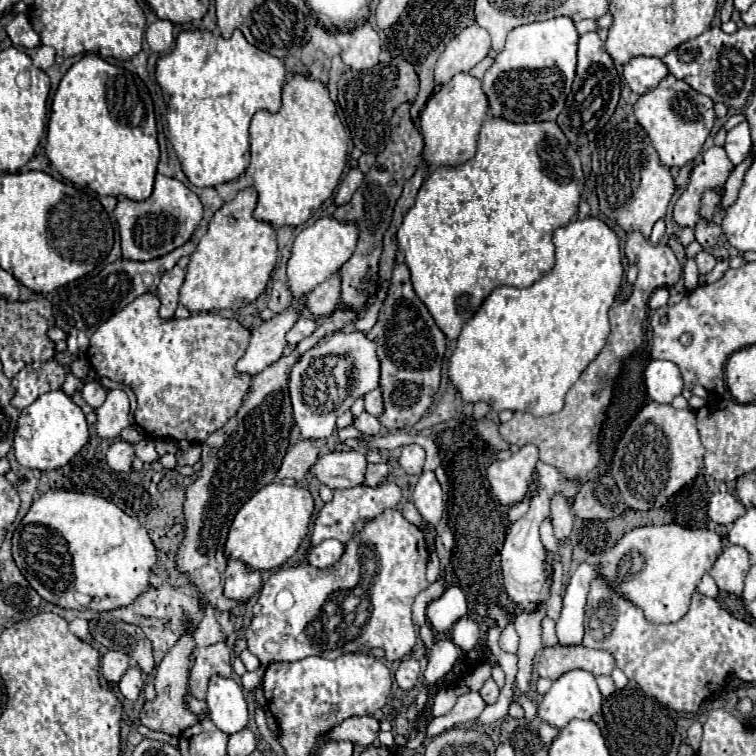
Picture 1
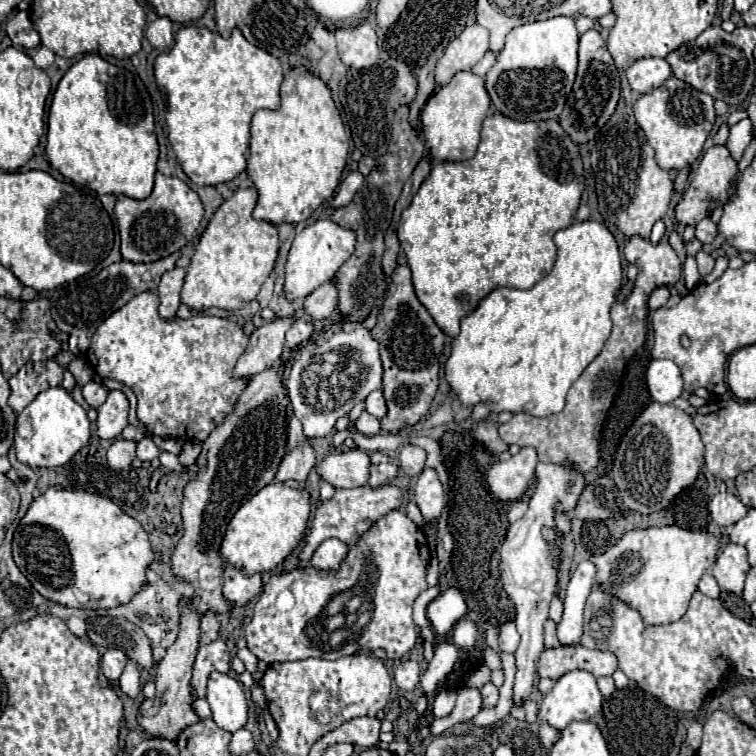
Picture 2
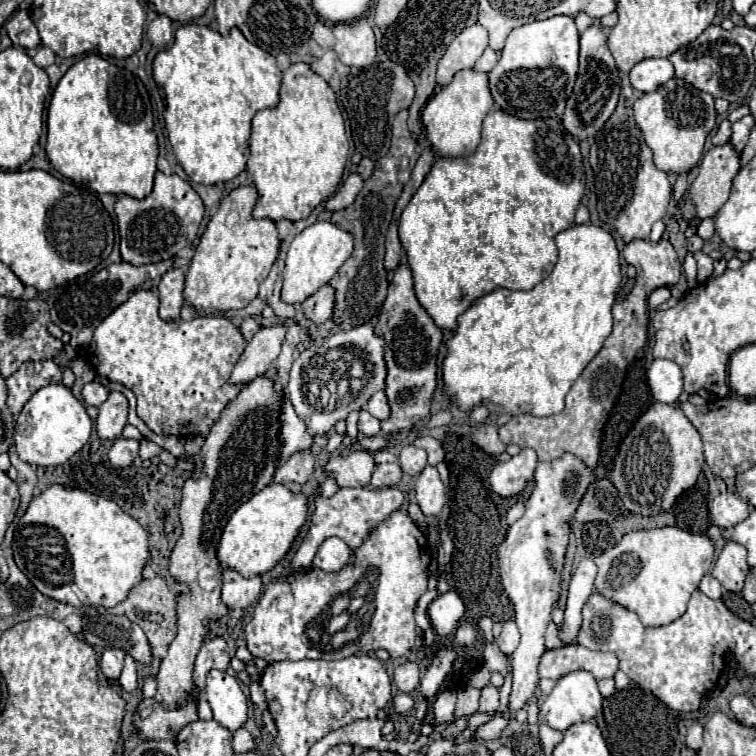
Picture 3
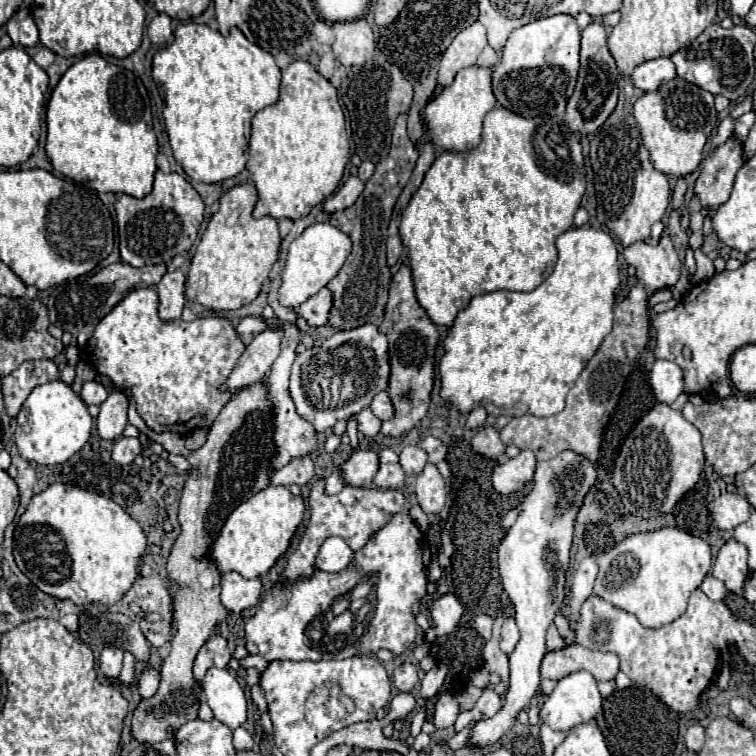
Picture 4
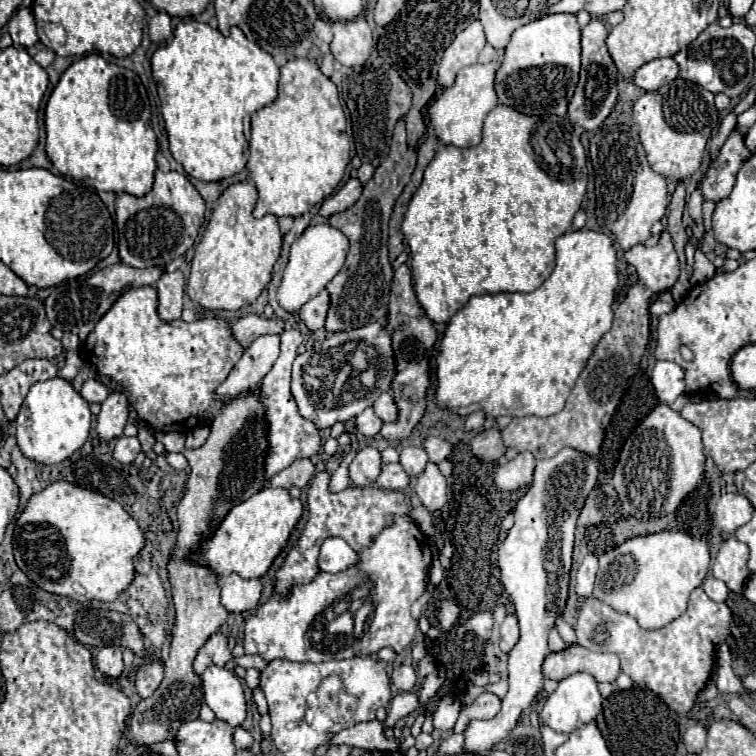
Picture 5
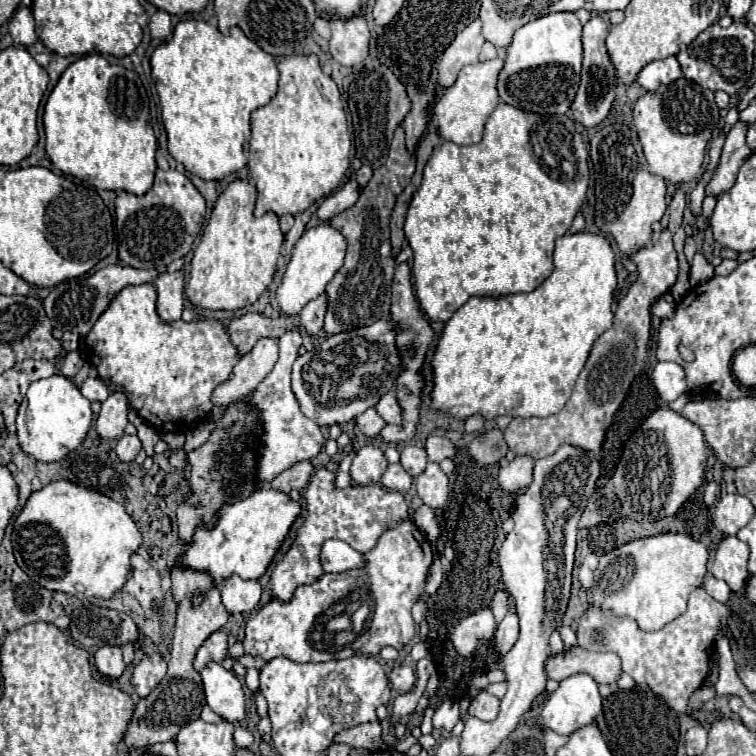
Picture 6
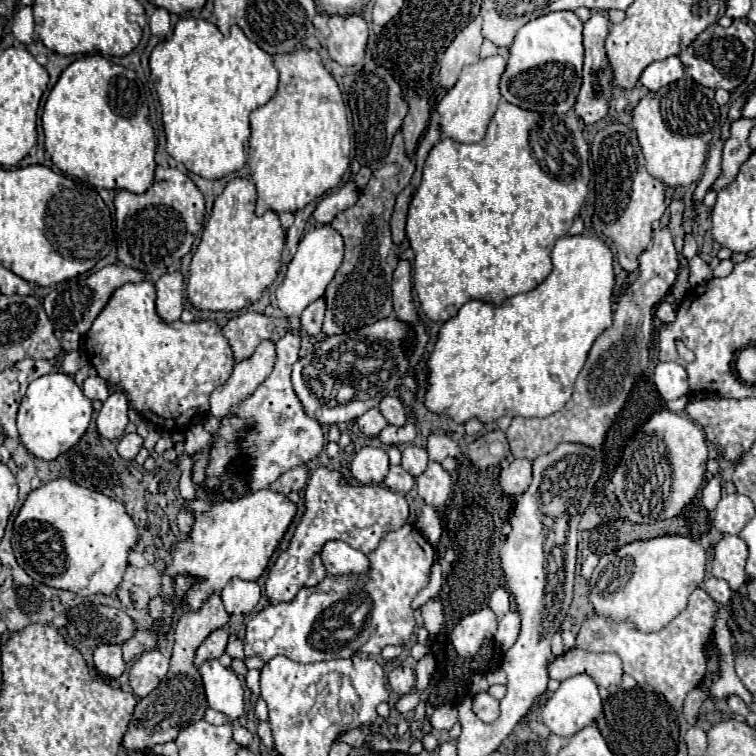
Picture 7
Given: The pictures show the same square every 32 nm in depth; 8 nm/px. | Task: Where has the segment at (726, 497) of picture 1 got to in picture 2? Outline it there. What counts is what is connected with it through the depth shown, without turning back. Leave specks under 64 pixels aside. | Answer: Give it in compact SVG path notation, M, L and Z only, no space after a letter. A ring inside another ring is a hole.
M720 492L712 498L710 502L710 516L712 520L726 528L726 526L732 526L736 524L738 520L742 520L744 516L748 514L748 508L740 502L738 496L734 494L728 494L728 492Z

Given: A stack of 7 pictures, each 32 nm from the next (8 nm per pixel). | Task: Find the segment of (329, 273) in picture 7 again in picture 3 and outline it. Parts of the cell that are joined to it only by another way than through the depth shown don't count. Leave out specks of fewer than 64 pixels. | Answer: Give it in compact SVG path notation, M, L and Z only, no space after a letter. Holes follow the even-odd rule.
M316 222L308 228L304 228L290 244L288 256L286 256L286 268L284 268L284 284L280 298L286 304L302 304L308 296L312 296L318 288L328 284L338 268L344 264L344 260L352 254L352 236L348 232L340 230L332 222Z

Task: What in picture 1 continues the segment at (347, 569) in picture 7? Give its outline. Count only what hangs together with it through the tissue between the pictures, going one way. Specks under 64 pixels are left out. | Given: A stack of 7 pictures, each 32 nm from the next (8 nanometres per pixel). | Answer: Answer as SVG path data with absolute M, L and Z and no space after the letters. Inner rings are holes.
M324 540L312 548L308 562L316 568L330 568L334 566L344 554L344 544L338 540Z

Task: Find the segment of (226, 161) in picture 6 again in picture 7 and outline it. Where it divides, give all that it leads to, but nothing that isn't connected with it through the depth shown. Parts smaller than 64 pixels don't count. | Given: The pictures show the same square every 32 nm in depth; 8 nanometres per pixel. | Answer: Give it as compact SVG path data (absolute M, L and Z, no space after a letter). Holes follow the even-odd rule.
M182 18L176 22L174 30L172 30L172 36L162 40L150 54L150 76L154 80L154 86L156 86L156 92L158 92L158 100L160 100L160 106L162 106L162 124L164 124L164 132L166 132L166 152L176 160L176 162L182 162L190 172L202 176L202 178L208 178L208 180L214 180L214 178L222 178L230 172L236 172L240 170L246 160L248 160L248 138L250 138L250 124L248 124L248 116L254 108L258 106L264 106L276 92L276 86L278 86L278 70L274 68L274 60L270 54L266 54L258 44L254 44L252 40L248 40L244 36L244 32L240 30L240 26L232 26L230 30L230 36L222 36L222 32L216 28L216 24L208 22L208 20L202 20L202 18Z

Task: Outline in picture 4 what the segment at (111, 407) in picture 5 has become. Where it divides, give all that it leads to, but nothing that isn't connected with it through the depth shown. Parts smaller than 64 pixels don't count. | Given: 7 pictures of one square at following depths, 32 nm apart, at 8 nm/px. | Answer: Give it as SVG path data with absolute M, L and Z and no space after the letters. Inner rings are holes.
M114 390L106 402L100 404L100 414L96 418L98 436L104 440L116 440L122 436L124 426L128 424L128 398L124 392Z

